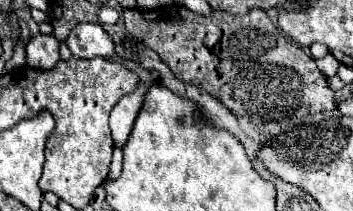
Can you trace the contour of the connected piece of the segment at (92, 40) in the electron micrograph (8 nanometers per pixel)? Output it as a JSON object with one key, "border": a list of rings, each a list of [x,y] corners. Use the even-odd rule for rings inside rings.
{"border":[[[77,24],[65,42],[77,58],[111,58],[115,54],[113,38],[99,24]]]}

